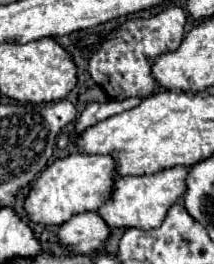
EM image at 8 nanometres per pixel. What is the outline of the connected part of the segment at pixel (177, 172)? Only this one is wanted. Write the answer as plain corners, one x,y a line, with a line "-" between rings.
171,167
171,169
145,175
145,177
119,177
117,175
113,181
113,191
111,191
109,201
105,201
97,213
103,217
103,221
111,229
119,229
119,227
155,229
163,223
169,207
181,199
185,191
185,177
187,177
185,167

